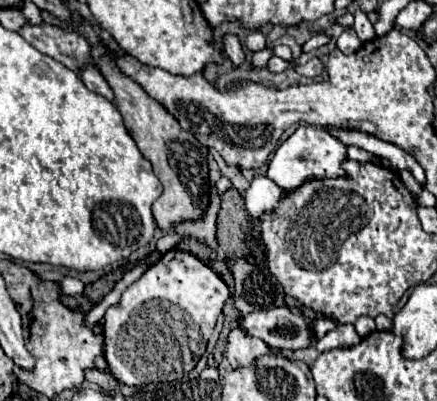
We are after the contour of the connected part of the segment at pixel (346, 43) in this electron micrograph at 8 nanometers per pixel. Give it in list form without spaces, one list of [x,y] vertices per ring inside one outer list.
[[[347,29],[347,31],[337,39],[336,45],[341,49],[341,51],[343,51],[343,53],[351,55],[351,53],[357,53],[357,51],[359,51],[361,41],[357,39],[357,35],[355,35],[353,29]]]

